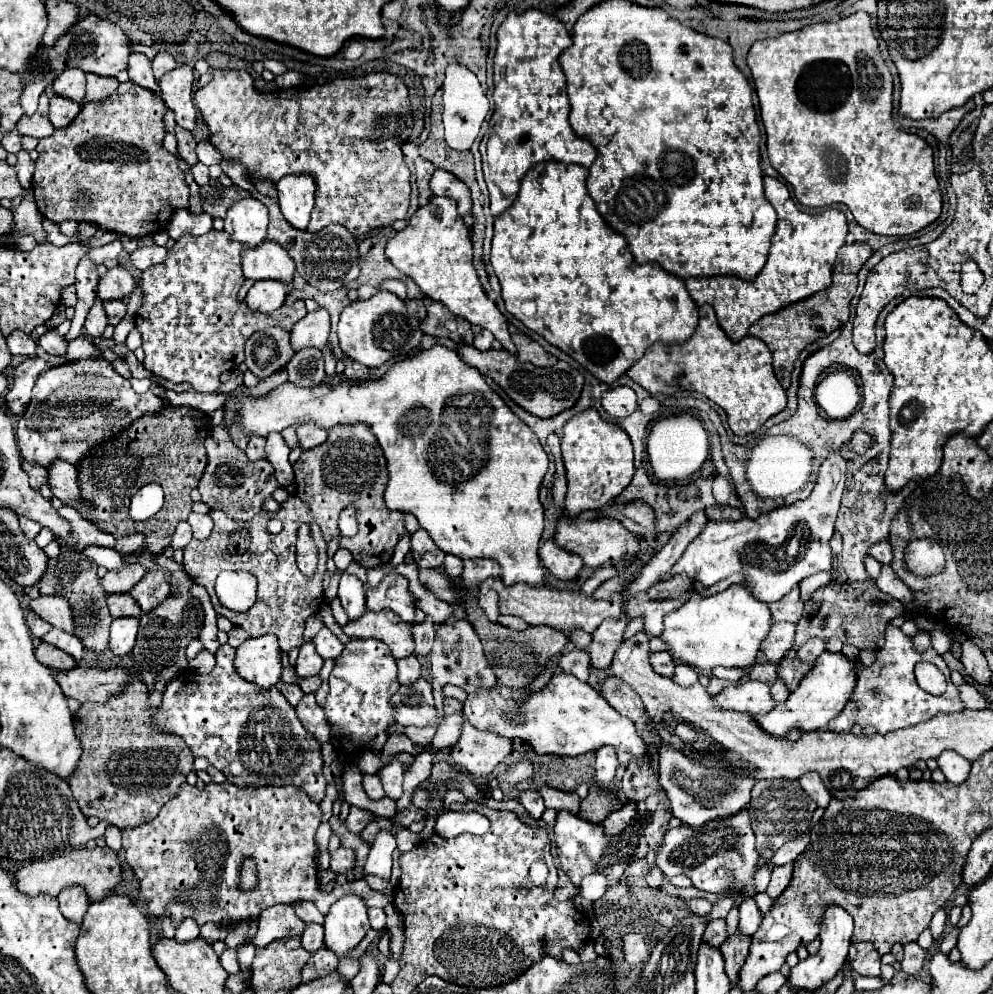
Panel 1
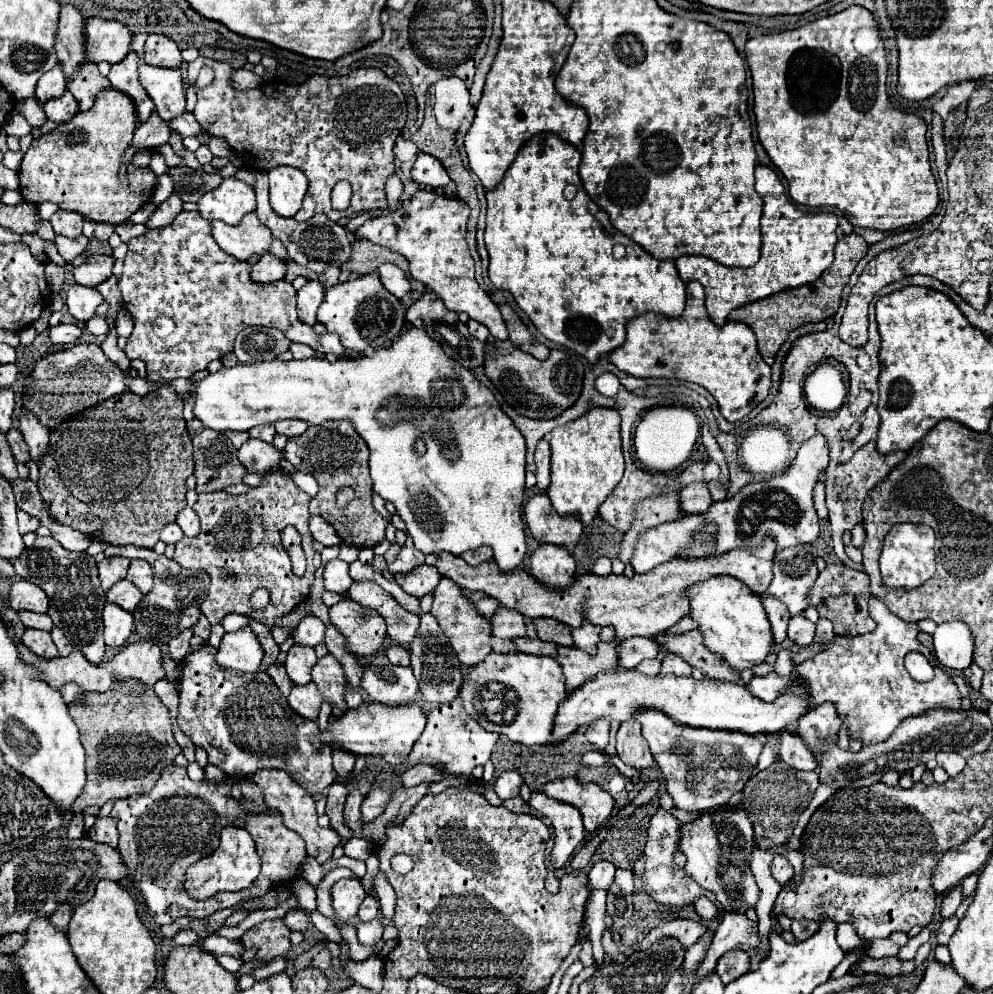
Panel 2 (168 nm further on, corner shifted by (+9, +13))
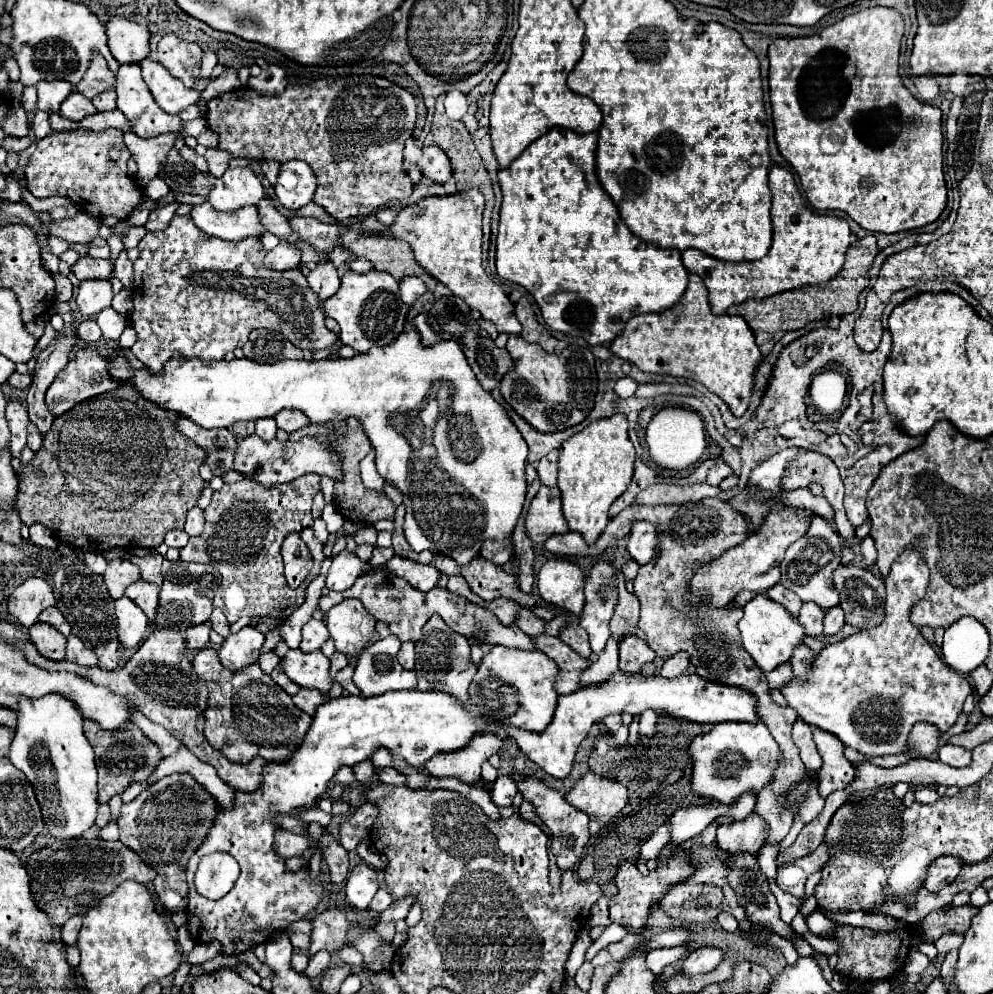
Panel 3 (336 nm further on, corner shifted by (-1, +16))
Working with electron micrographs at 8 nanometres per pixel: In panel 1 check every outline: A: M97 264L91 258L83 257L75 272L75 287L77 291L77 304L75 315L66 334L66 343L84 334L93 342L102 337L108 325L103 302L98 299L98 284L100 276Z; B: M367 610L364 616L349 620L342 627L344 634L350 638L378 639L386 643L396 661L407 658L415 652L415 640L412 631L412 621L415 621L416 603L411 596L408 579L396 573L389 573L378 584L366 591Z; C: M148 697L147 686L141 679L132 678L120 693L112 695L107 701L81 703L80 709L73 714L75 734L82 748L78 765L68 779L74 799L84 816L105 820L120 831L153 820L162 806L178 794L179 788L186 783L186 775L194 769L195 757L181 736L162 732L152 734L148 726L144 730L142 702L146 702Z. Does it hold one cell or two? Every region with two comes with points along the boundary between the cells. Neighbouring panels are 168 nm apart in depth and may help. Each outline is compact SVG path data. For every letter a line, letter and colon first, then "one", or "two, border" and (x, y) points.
A: two, border (97, 298), (87, 311), (83, 321), (82, 328), (84, 331)
B: two, border (369, 610), (391, 609), (401, 619), (411, 623)
C: one

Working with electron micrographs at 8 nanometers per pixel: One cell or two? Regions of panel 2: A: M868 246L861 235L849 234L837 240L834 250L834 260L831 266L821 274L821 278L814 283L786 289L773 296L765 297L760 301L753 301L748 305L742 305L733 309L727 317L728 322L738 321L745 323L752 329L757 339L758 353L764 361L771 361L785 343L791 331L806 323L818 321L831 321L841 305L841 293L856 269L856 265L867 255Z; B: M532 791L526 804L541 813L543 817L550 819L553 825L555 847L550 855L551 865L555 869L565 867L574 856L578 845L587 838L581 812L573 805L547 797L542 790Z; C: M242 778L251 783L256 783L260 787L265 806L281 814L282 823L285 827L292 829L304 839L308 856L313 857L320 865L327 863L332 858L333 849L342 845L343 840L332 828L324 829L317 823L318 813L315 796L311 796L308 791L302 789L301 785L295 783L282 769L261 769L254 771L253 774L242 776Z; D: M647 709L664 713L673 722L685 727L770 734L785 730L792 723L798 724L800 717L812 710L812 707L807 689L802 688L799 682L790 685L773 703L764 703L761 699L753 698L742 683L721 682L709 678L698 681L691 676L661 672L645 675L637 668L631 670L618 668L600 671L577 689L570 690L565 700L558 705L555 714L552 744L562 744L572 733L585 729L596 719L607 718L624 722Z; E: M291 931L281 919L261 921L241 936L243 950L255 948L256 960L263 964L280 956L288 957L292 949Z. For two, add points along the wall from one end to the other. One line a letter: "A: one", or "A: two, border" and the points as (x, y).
A: one
B: one
C: one
D: one
E: one

